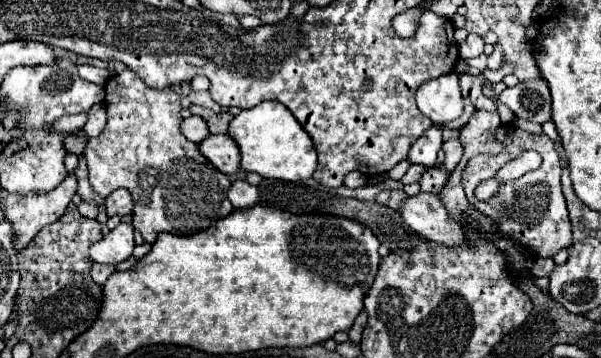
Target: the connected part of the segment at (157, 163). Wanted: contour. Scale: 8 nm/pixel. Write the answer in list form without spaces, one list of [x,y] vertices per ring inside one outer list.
[[[125,70],[113,76],[105,86],[105,110],[107,124],[105,130],[97,138],[89,138],[87,148],[83,152],[89,168],[89,182],[97,196],[106,198],[118,188],[131,192],[135,210],[133,210],[133,226],[143,234],[145,242],[153,244],[157,234],[169,232],[177,236],[191,236],[213,226],[217,220],[225,218],[233,212],[231,202],[227,200],[227,190],[231,186],[229,178],[215,170],[197,150],[195,142],[185,140],[179,130],[181,124],[181,104],[175,88],[167,86],[163,90],[149,88],[135,72]]]

